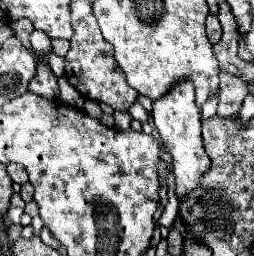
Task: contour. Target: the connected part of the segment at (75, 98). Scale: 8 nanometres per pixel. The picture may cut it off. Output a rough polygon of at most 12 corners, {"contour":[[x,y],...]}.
{"contour":[[59,78],[59,100],[83,110],[85,98],[65,80]]}

